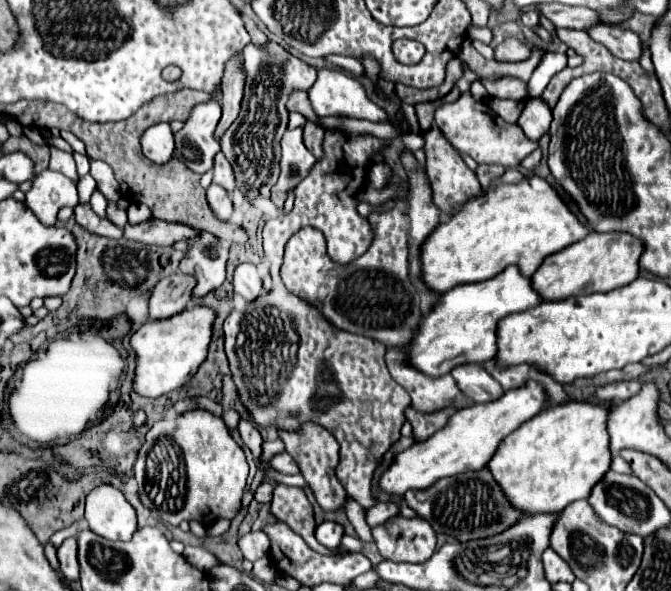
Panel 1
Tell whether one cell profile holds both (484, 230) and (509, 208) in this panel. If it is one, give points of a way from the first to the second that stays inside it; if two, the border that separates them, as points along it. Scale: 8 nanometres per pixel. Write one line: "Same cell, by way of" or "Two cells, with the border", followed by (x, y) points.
Same cell, by way of (498, 222)

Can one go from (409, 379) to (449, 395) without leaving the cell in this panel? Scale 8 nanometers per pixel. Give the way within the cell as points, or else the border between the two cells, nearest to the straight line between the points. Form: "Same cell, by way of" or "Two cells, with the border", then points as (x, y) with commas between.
Same cell, by way of (417, 381)

